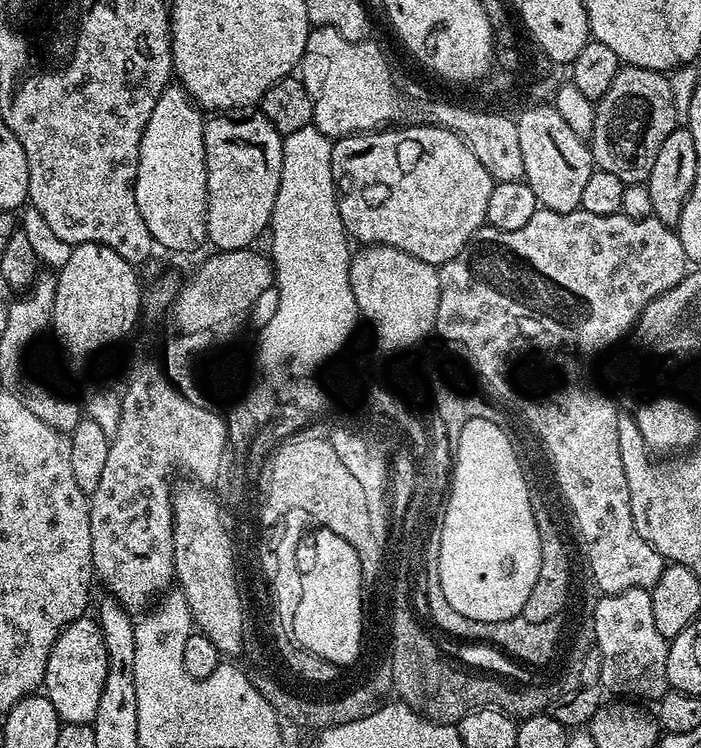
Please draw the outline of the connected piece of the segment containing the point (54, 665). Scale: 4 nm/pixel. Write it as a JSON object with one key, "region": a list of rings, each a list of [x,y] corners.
{"region":[[[81,618],[70,622],[70,626],[66,626],[62,634],[58,634],[46,662],[42,692],[50,698],[50,702],[54,702],[54,710],[58,710],[63,723],[92,723],[92,719],[98,714],[98,698],[102,698],[107,669],[106,642],[95,619]]]}

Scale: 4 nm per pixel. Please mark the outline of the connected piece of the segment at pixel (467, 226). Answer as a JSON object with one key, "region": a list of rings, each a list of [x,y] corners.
{"region":[[[420,122],[415,126],[400,126],[397,128],[400,128],[397,132],[377,130],[371,134],[342,136],[333,143],[332,177],[338,182],[343,181],[344,183],[345,180],[348,183],[345,188],[343,185],[342,191],[338,196],[340,201],[340,217],[344,223],[345,232],[348,233],[353,241],[361,240],[359,242],[361,245],[385,244],[391,248],[402,250],[422,262],[439,266],[445,264],[450,258],[454,258],[454,254],[458,254],[467,246],[469,240],[472,239],[472,235],[480,228],[485,227],[486,202],[490,202],[490,190],[494,181],[492,175],[486,170],[486,166],[482,162],[478,162],[478,158],[474,158],[474,154],[470,154],[470,150],[462,142],[462,138],[458,138],[448,128],[433,126],[428,122]]]}

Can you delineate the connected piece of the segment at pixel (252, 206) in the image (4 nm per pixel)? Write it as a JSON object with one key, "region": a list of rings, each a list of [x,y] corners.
{"region":[[[240,110],[235,114],[213,115],[204,126],[204,161],[208,175],[208,234],[219,251],[251,248],[272,223],[274,198],[282,174],[282,135],[260,110]]]}

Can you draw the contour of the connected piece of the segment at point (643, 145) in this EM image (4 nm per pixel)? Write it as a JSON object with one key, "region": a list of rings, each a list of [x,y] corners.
{"region":[[[621,67],[620,72],[614,74],[614,82],[610,82],[610,90],[606,90],[604,97],[595,101],[595,105],[594,126],[590,137],[595,167],[610,170],[610,174],[622,178],[625,185],[645,183],[650,169],[654,167],[654,158],[657,157],[662,142],[666,142],[666,137],[678,126],[674,110],[674,94],[670,94],[668,76],[649,68]]]}

